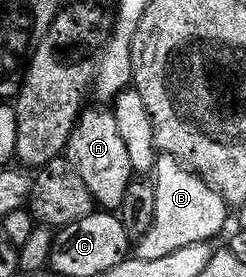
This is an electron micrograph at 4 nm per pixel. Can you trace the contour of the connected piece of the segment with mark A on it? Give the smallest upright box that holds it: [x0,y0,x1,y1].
[62,109,134,203]

